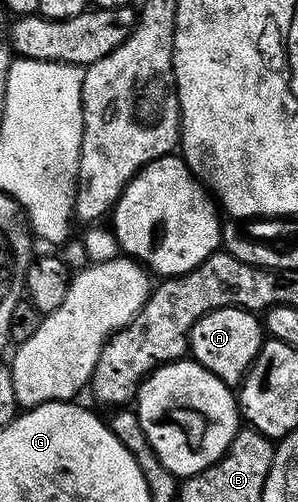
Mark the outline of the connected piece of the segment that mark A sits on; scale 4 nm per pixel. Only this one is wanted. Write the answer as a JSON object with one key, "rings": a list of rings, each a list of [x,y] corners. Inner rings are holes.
{"rings":[[[240,307],[216,309],[203,314],[189,332],[189,353],[207,371],[223,379],[230,387],[240,386],[253,366],[263,344],[263,321],[256,312]]]}

